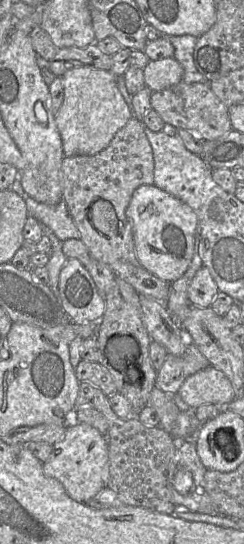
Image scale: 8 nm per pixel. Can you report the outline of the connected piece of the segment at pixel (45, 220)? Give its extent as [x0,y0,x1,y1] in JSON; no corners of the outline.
[25,197,81,240]

